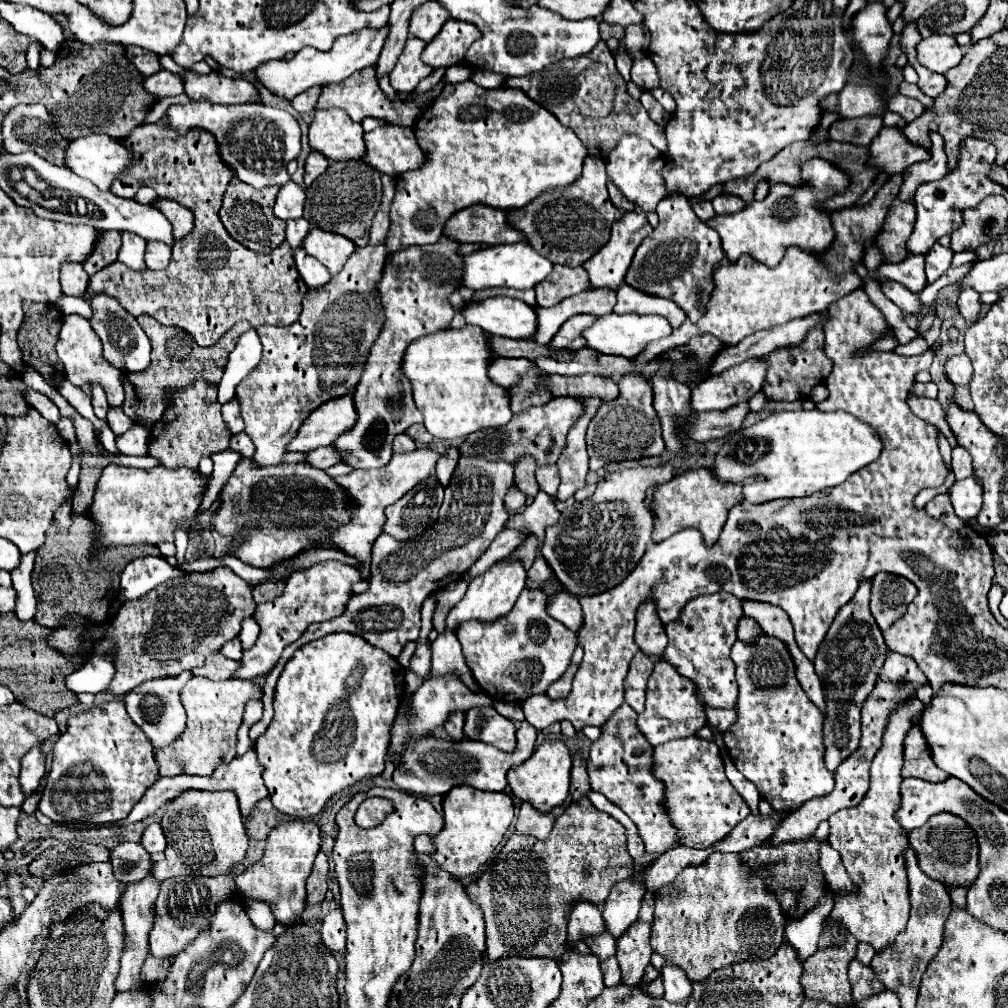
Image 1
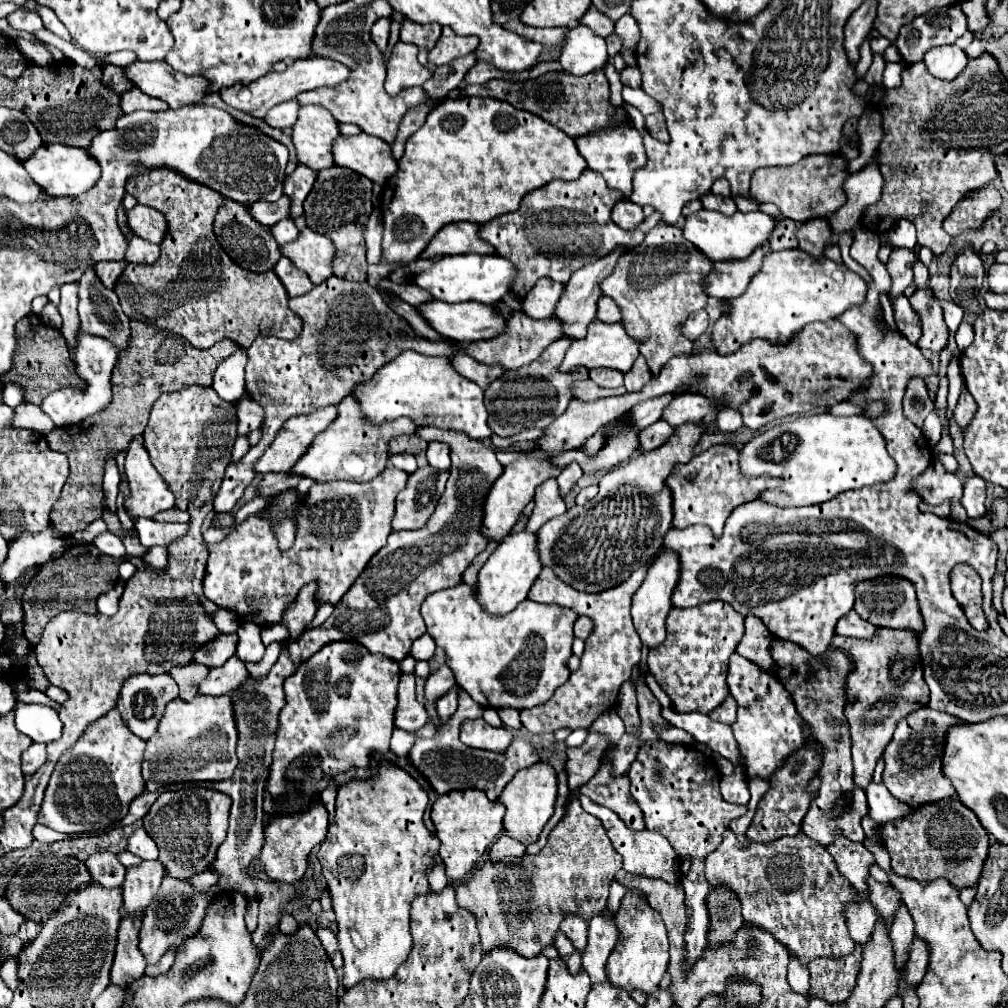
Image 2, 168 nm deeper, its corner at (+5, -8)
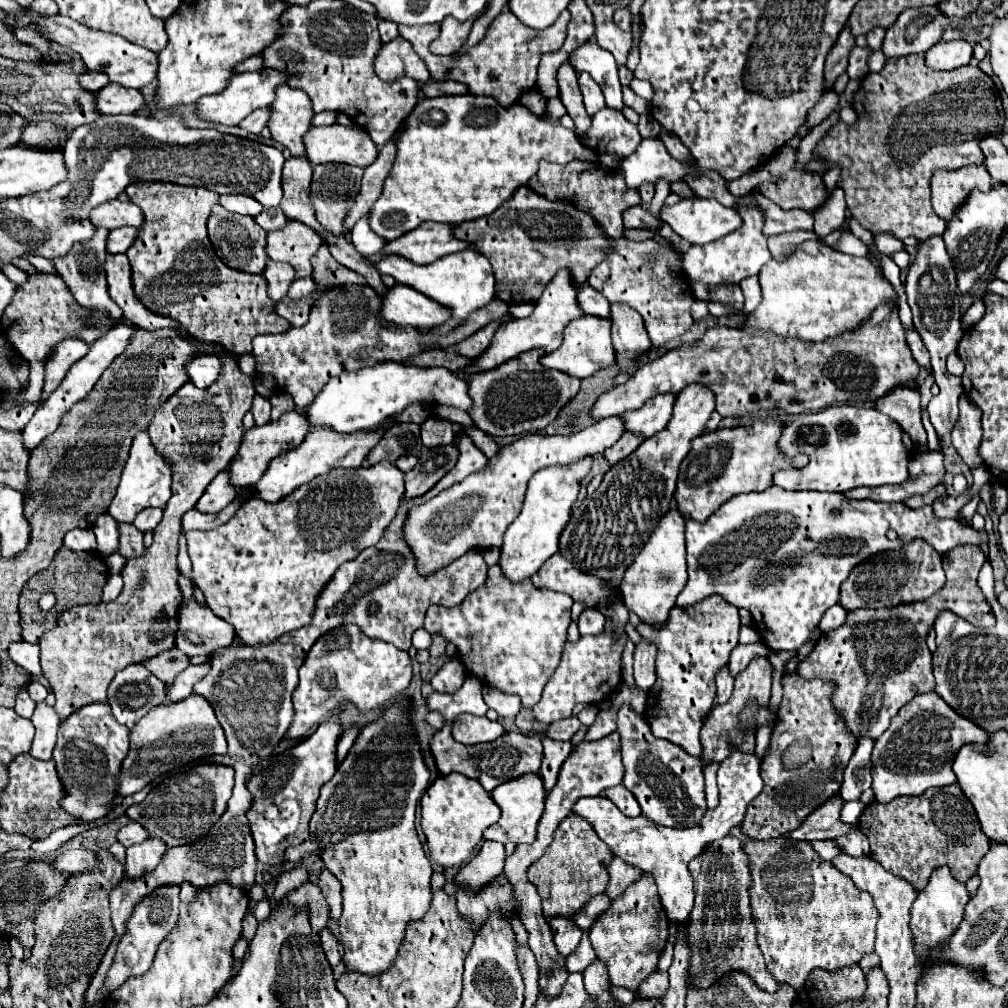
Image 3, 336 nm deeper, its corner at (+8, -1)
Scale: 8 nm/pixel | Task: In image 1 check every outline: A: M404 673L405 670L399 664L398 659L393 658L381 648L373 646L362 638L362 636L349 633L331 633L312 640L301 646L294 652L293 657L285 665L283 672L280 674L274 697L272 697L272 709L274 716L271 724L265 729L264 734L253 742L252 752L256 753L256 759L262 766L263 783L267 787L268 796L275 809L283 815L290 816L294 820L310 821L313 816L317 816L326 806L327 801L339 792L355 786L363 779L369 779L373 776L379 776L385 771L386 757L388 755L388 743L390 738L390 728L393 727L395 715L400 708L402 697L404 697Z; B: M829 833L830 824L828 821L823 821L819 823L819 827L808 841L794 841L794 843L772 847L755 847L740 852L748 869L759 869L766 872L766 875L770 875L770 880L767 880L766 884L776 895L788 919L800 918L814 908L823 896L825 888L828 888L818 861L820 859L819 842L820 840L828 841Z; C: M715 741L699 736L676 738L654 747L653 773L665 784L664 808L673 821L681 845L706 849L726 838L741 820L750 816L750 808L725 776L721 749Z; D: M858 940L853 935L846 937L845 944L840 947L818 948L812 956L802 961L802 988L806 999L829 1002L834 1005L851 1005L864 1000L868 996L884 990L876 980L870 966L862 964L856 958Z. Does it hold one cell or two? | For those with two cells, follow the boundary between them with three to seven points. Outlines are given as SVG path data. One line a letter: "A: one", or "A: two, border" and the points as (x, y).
A: one
B: one
C: one
D: two, border (855, 958), (847, 965), (847, 977), (854, 1003)

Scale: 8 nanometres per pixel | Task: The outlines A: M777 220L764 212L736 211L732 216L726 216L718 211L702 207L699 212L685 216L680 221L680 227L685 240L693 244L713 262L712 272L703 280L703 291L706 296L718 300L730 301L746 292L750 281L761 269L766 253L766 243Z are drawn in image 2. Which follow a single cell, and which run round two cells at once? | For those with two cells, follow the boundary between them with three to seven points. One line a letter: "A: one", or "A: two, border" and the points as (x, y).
A: two, border (765, 244), (761, 243), (745, 258), (713, 262)

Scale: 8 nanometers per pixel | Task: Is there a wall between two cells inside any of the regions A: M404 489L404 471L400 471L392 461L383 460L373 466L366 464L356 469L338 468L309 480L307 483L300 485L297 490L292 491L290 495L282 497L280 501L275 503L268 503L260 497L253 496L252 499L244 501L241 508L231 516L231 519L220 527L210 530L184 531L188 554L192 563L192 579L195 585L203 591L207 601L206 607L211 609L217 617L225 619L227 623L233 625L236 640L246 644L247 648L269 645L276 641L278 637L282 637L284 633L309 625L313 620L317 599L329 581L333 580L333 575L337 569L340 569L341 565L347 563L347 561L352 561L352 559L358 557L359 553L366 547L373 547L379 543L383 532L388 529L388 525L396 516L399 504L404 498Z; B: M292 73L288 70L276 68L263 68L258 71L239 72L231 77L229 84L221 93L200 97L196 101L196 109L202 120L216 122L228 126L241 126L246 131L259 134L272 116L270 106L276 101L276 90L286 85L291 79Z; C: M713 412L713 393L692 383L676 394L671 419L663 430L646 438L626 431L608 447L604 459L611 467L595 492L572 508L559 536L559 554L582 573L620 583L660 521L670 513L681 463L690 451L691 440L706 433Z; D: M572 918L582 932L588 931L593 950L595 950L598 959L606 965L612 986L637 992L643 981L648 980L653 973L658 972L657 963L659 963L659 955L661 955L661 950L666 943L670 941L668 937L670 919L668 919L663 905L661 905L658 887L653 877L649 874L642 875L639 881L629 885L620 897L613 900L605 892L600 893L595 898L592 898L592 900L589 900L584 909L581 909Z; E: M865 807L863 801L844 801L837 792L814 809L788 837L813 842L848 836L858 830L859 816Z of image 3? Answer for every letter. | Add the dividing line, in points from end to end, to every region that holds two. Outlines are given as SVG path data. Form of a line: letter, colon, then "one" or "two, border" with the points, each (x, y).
A: one
B: two, border (269, 106), (261, 106), (253, 110), (239, 125)
C: two, border (644, 438), (629, 454), (611, 466)
D: two, border (612, 900), (608, 907), (590, 925), (588, 932)
E: two, border (845, 801), (840, 809), (840, 818), (847, 823), (857, 824)

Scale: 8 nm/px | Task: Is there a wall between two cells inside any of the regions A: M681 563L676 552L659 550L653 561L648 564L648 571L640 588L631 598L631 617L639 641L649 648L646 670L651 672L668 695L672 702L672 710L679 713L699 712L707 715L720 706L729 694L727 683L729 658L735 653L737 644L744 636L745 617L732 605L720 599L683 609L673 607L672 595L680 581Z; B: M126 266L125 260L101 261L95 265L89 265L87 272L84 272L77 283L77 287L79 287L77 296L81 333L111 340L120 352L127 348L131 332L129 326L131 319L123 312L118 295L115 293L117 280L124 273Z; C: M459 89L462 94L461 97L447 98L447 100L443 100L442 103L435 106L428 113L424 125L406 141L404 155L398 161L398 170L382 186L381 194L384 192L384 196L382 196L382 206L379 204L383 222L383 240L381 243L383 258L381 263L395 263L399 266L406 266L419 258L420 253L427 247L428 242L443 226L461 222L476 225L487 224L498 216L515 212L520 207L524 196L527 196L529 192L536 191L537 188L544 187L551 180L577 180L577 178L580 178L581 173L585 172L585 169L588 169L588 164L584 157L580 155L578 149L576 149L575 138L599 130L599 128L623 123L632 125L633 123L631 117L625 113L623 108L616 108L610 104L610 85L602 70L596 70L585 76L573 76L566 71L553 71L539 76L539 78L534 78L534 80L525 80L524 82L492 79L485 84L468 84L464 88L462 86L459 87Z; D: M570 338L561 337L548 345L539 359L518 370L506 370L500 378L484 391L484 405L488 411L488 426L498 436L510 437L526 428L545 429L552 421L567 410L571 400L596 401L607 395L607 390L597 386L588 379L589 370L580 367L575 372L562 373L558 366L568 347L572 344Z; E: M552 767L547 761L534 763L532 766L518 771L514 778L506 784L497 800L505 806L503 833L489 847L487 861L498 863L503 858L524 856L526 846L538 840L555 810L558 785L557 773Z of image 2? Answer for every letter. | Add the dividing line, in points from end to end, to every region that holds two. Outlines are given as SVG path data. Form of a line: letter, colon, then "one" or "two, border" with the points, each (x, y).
A: two, border (673, 607), (667, 613), (665, 620), (665, 637), (657, 645), (649, 649)
B: two, border (95, 265), (96, 275), (107, 287), (114, 291)
C: two, border (462, 96), (488, 96), (502, 99), (519, 109), (525, 109), (539, 115), (574, 139)
D: two, border (587, 379), (579, 380), (572, 386), (572, 395), (575, 398)
E: two, border (502, 833), (518, 839), (525, 846)

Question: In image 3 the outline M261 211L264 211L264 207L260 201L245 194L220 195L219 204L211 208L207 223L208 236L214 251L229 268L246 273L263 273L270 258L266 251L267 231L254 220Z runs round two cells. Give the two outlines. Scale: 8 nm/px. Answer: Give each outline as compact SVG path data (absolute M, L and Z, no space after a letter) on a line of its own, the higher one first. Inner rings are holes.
M245 194L220 195L219 204L232 213L255 217L264 211L263 205L255 197Z
M216 204L211 208L207 230L214 251L229 268L246 273L263 273L270 260L266 251L267 231L257 225L253 217L232 213L224 209L221 204Z

